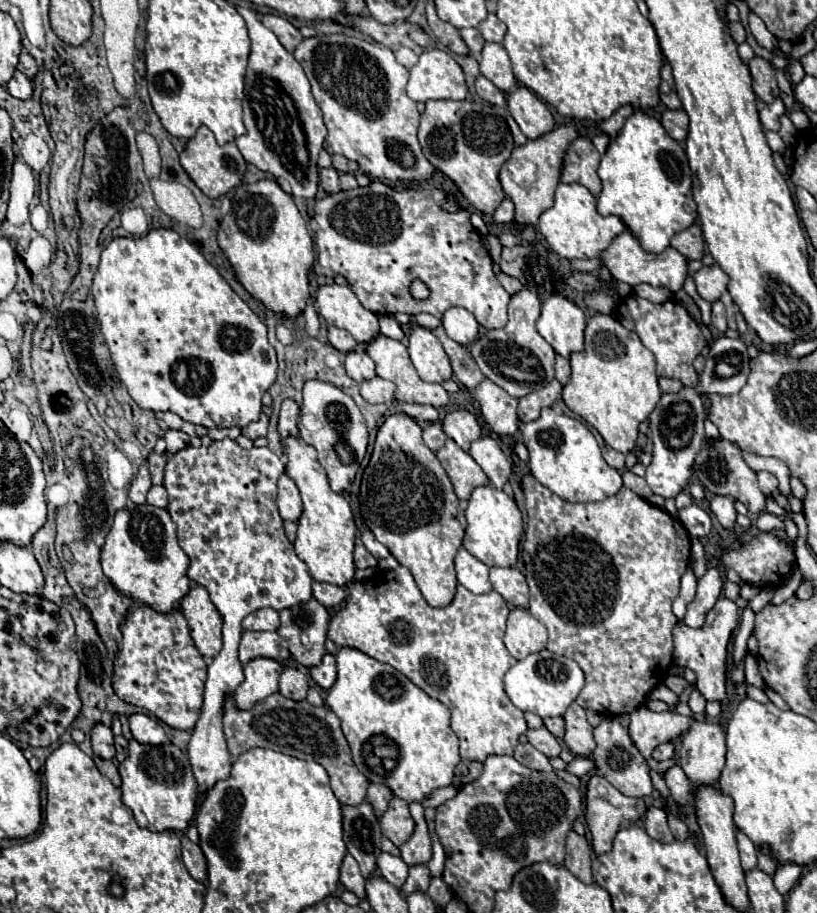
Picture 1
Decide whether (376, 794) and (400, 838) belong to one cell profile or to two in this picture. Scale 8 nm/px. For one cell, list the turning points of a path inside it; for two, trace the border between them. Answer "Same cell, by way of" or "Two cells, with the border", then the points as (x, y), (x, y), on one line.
Two cells, with the border (380, 818), (383, 816), (383, 813), (385, 813), (385, 811), (388, 809), (389, 801), (391, 801), (391, 799), (394, 796)

